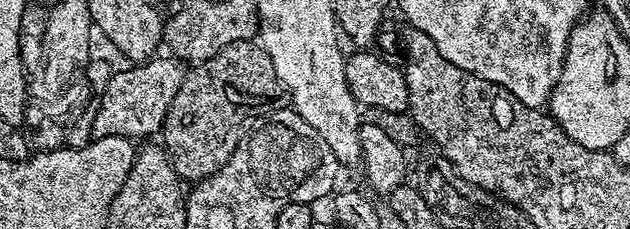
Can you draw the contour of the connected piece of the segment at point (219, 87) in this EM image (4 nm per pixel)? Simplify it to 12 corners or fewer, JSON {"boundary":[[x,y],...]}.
{"boundary":[[248,40],[186,71],[162,145],[182,181],[227,166],[229,128],[266,111]]}

